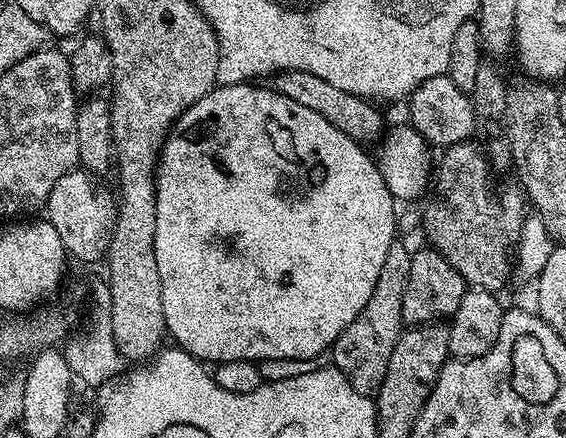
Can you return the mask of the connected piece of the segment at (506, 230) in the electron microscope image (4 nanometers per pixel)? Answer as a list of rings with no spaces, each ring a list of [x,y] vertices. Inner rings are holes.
[[[474,140],[462,141],[456,145],[448,145],[442,150],[443,153],[443,162],[438,162],[437,165],[437,177],[439,173],[439,194],[432,199],[431,202],[427,205],[427,210],[424,208],[421,213],[421,233],[424,233],[427,236],[426,244],[437,250],[437,252],[443,256],[443,258],[451,264],[453,271],[457,271],[457,275],[461,275],[461,279],[465,279],[468,283],[468,286],[473,289],[484,289],[493,294],[498,294],[500,292],[499,288],[507,281],[507,276],[512,276],[513,273],[513,261],[509,256],[507,257],[507,248],[512,248],[513,243],[518,242],[519,236],[521,235],[521,227],[523,226],[523,219],[525,216],[525,210],[523,210],[523,205],[525,209],[525,197],[521,192],[520,186],[518,184],[512,183],[508,189],[503,189],[499,194],[491,193],[491,176],[493,176],[493,170],[488,164],[486,152],[482,148],[479,149],[475,146],[476,142]]]

